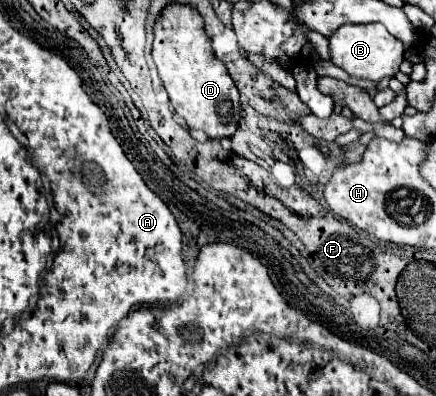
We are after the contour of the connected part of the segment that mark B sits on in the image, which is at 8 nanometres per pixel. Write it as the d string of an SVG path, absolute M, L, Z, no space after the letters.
M365 23L365 25L343 25L339 27L331 39L331 61L345 69L349 75L381 81L383 77L395 77L399 73L399 65L403 61L405 45L397 37L393 37L381 23Z

